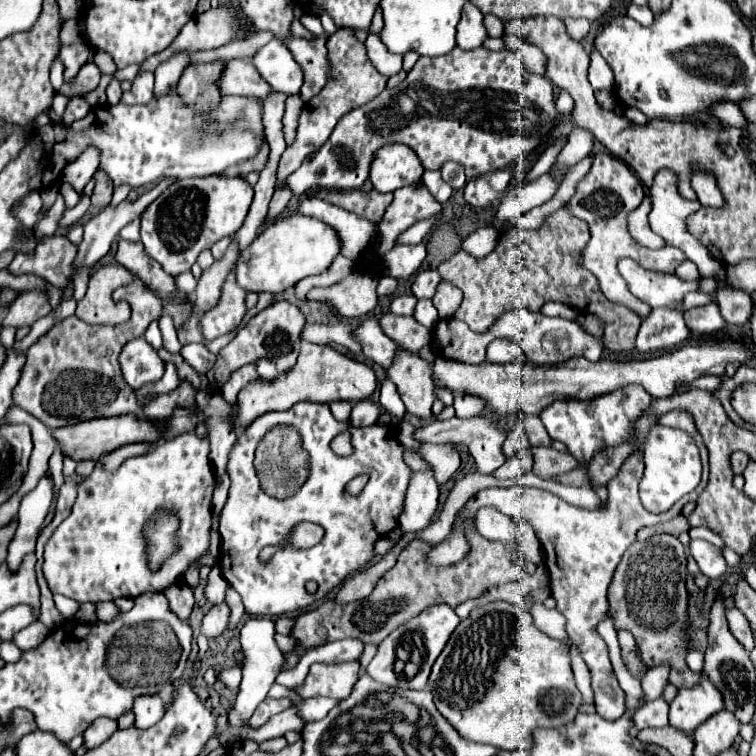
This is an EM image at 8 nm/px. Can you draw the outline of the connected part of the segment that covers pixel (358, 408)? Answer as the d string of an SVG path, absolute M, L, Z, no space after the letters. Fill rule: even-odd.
M363 399L363 401L353 403L353 413L351 413L349 419L351 419L353 425L361 427L361 425L373 425L373 423L377 423L379 415L381 415L381 407L375 401Z

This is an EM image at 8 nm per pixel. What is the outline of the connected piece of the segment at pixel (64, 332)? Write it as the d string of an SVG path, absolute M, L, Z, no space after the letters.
M137 279L127 287L115 289L113 299L115 303L129 303L129 321L121 325L87 325L79 319L65 319L27 349L27 363L21 371L17 387L13 389L15 407L25 409L49 429L121 413L143 415L143 409L139 409L135 401L133 389L125 385L119 371L119 351L123 351L123 345L129 343L129 339L143 337L147 327L161 317L163 305L161 299Z

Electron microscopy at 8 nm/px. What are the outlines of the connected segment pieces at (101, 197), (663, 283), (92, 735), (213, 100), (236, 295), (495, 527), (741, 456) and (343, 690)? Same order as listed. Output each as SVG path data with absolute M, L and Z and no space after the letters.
M97 171L95 179L97 179L97 185L95 185L95 193L91 195L91 205L97 209L105 209L111 203L113 183L111 183L111 179L107 179L107 175L103 171Z
M627 257L619 261L619 273L627 281L629 291L651 307L671 307L683 311L683 295L699 289L699 279L683 281L677 275L647 271Z
M107 717L95 719L95 721L89 725L89 729L83 733L85 747L87 747L87 749L99 747L99 743L103 743L107 737L111 737L115 729L117 729L117 721L115 721L115 719L107 719Z
M225 61L189 65L177 83L175 95L179 95L187 107L211 111L211 107L217 107L223 97L219 91L219 75L223 75L223 65Z
M231 273L223 285L223 295L221 295L219 305L201 317L203 335L207 339L215 339L215 337L225 335L239 327L239 323L247 311L245 295L247 293L241 287L237 287L235 275Z
M493 507L479 509L477 531L489 541L511 541L513 539L513 519L495 511Z
M735 451L735 453L731 455L731 469L733 469L733 473L735 473L735 475L741 475L743 469L747 467L747 461L749 461L749 455L747 455L747 453Z
M347 661L347 663L315 663L311 665L311 671L301 687L297 687L297 693L303 699L309 697L335 697L345 699L353 685L359 679L359 663Z

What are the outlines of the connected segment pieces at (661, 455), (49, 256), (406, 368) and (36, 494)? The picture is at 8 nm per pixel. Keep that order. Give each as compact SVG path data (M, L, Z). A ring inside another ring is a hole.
M655 425L645 443L639 445L639 449L645 453L645 474L639 484L639 496L645 509L653 513L667 511L675 501L679 501L683 495L691 493L699 485L701 481L699 449L687 433Z
M53 235L51 239L43 239L37 243L37 249L33 255L17 255L7 271L11 275L23 275L33 273L49 283L53 281L55 287L67 289L67 281L73 275L73 261L75 261L77 245L71 243L65 235Z
M401 353L401 359L387 369L387 377L397 387L409 413L423 419L431 417L431 405L435 401L433 381L429 375L429 365L421 357Z
M45 473L39 479L37 487L31 493L27 493L21 501L17 513L17 531L9 545L9 557L7 557L7 565L11 567L11 571L17 571L21 559L27 553L33 553L37 531L47 515L51 497L53 497L53 479Z

